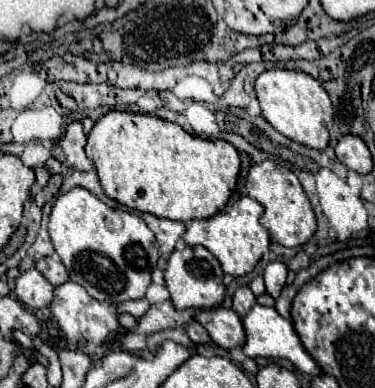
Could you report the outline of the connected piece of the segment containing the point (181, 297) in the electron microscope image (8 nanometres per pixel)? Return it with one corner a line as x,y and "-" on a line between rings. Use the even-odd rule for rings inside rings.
186,247
182,251
174,251
168,259
168,267
164,271
166,287
172,295
172,303
176,309
210,309
224,301
224,273
218,259
202,247

